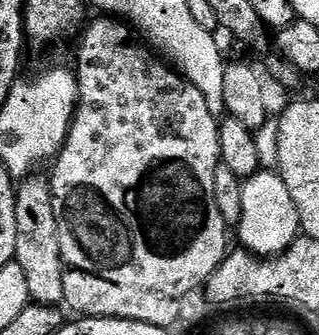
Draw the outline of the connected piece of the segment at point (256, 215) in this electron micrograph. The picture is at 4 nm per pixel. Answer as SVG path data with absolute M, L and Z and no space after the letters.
M260 170L254 176L243 180L241 194L241 222L237 225L239 240L244 249L260 258L274 258L286 252L296 240L300 239L301 229L297 206L279 176L278 171Z

